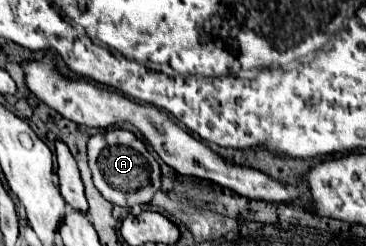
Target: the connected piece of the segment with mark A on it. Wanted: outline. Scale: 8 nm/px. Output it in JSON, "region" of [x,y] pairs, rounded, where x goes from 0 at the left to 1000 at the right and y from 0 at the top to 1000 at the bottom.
{"region":[[[303,524],[265,541],[243,565],[243,679],[254,695],[254,744],[270,785],[331,841],[402,833],[423,776],[440,760],[440,687],[396,573],[342,524]]]}

